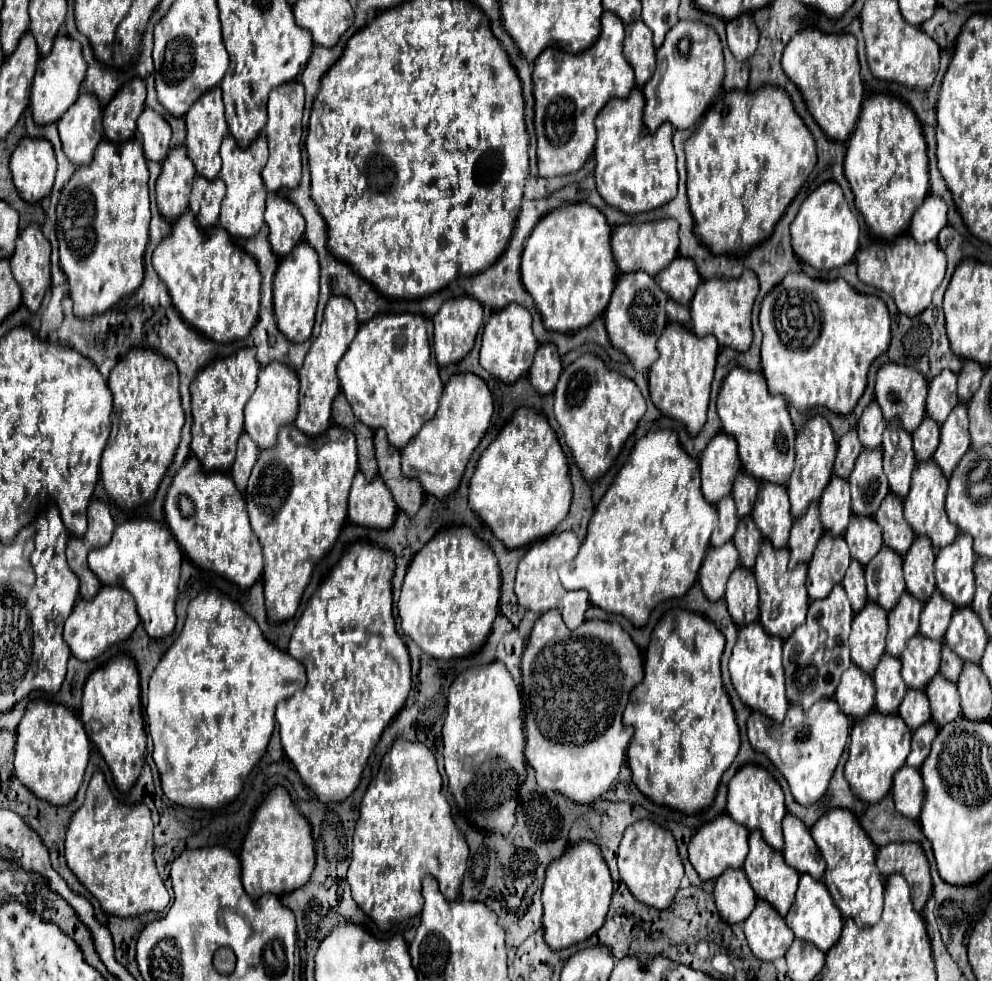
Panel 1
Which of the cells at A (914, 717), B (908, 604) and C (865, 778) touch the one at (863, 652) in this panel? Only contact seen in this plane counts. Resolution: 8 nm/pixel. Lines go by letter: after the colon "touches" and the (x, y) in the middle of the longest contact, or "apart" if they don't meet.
A: apart
B: touches (887, 632)
C: apart

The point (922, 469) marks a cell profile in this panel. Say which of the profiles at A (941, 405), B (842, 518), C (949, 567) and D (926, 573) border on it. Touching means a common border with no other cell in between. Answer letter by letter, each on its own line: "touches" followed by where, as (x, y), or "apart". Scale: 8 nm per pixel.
A: apart
B: apart
C: touches (949, 544)
D: touches (928, 540)

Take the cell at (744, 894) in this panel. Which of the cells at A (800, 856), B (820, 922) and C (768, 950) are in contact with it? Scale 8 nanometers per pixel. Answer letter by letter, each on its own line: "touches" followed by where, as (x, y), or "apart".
A: apart
B: apart
C: touches (751, 911)

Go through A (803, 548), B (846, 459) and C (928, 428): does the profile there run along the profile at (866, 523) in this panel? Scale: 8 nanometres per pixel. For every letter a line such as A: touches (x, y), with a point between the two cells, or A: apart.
A: apart
B: apart
C: apart

